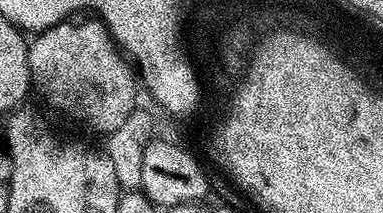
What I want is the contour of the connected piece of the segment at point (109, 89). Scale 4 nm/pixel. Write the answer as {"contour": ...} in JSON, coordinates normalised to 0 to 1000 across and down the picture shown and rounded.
{"contour":[[[235,89],[201,117],[162,99],[141,127],[99,150],[76,202],[73,319],[81,324],[84,413],[123,474],[125,493],[217,559],[232,592],[282,634],[308,610],[339,531],[360,498],[363,390],[334,282],[295,197],[282,136],[256,89]]]}

